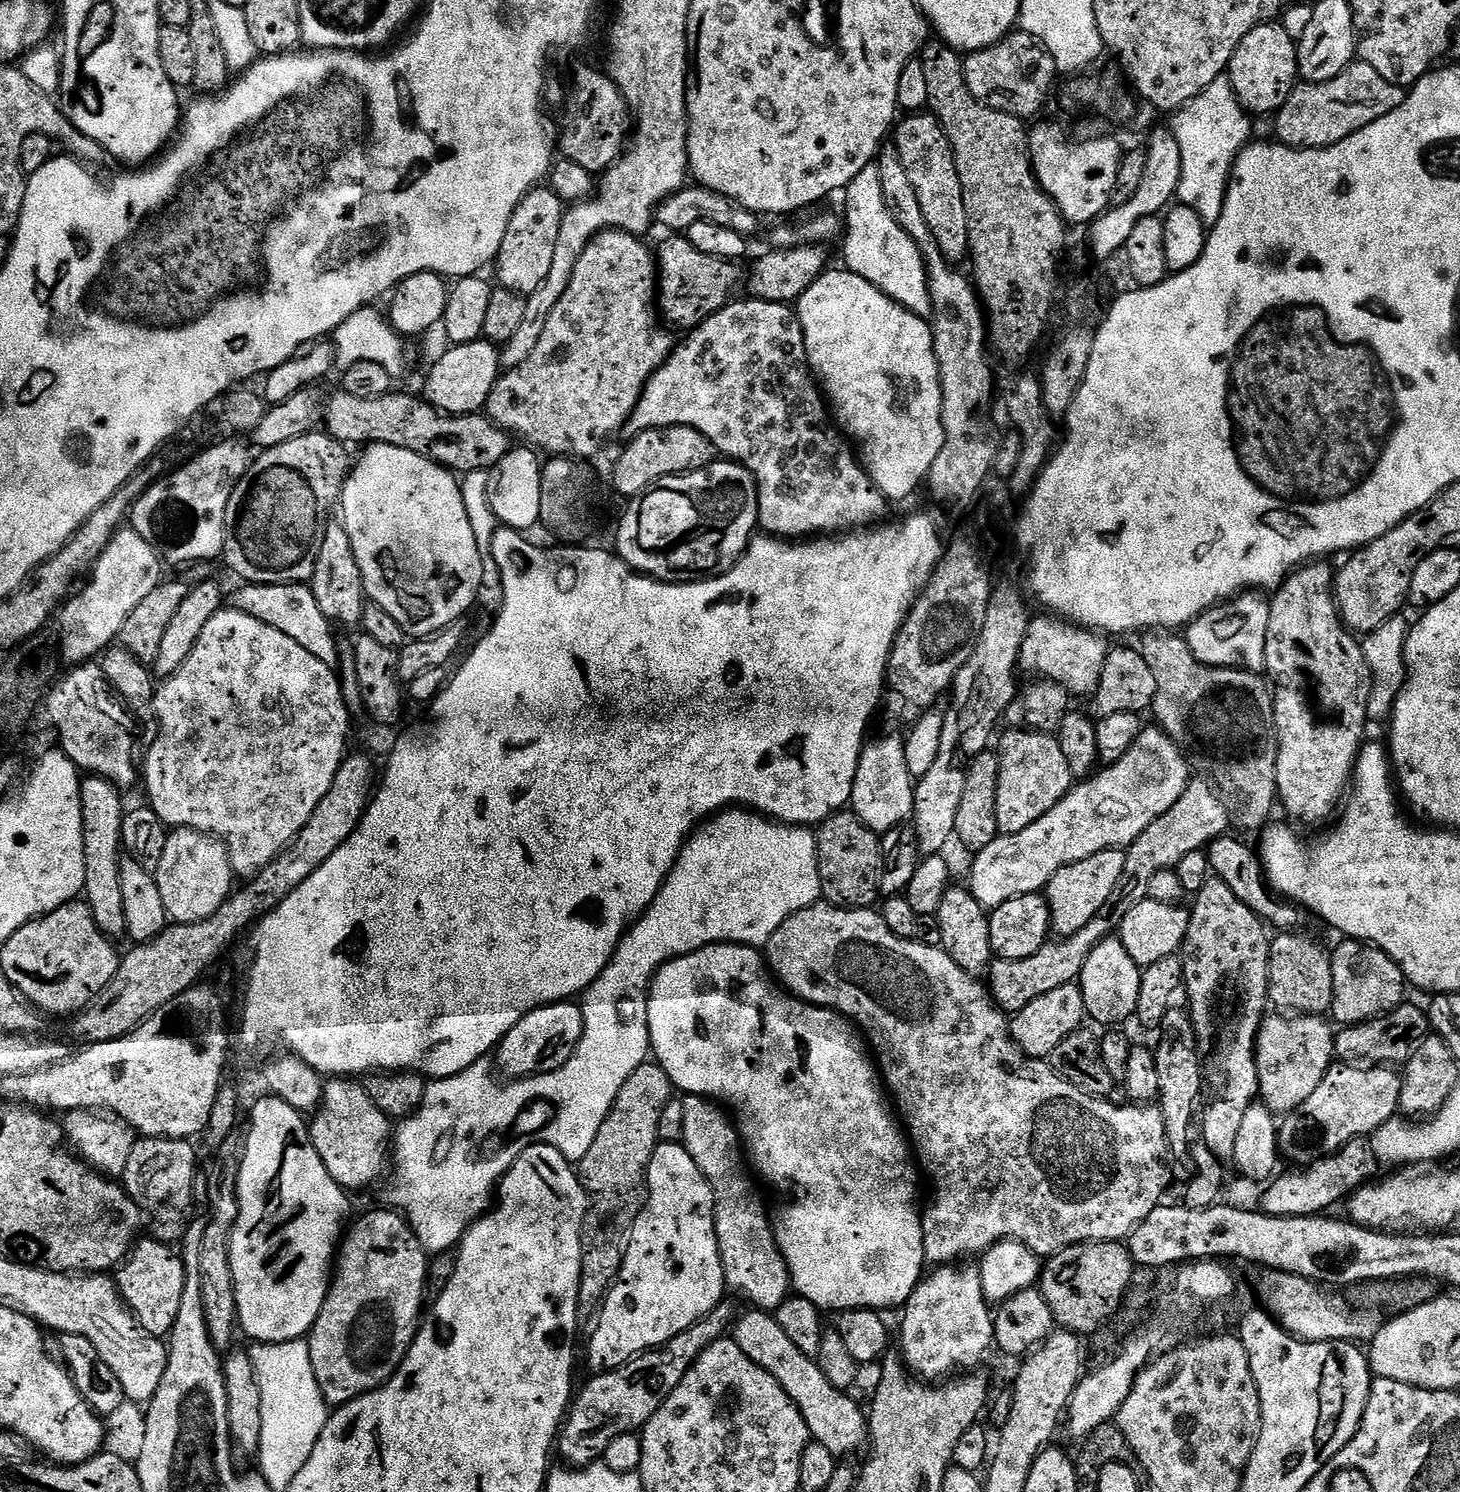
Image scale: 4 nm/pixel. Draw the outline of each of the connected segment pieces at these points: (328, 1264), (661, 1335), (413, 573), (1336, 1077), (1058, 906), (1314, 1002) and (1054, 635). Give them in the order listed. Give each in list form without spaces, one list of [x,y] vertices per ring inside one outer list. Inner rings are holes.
[[[264,1094],[264,1097],[253,1106],[250,1130],[246,1132],[246,1152],[247,1154],[240,1157],[240,1179],[236,1181],[236,1200],[240,1203],[240,1213],[236,1215],[236,1224],[232,1227],[232,1237],[230,1238],[230,1270],[236,1291],[236,1314],[239,1327],[249,1336],[249,1341],[261,1344],[281,1344],[307,1337],[322,1310],[324,1299],[328,1293],[330,1273],[334,1268],[334,1257],[337,1255],[338,1245],[341,1243],[342,1233],[346,1228],[344,1219],[348,1216],[348,1200],[344,1197],[347,1196],[345,1189],[331,1182],[325,1163],[322,1162],[318,1150],[314,1150],[307,1119],[303,1113],[294,1110],[294,1106],[282,1102],[282,1098]]]
[[[680,1142],[657,1143],[648,1167],[648,1200],[632,1224],[624,1261],[616,1281],[604,1297],[592,1337],[588,1340],[589,1373],[621,1368],[633,1356],[661,1347],[687,1328],[692,1328],[725,1299],[726,1285],[716,1237],[716,1199],[708,1180]]]
[[[369,444],[363,449],[360,461],[351,465],[348,473],[348,481],[344,483],[342,493],[342,508],[344,504],[344,517],[342,523],[346,534],[349,535],[350,545],[353,546],[354,558],[357,560],[358,569],[361,571],[364,583],[365,597],[371,603],[382,606],[386,614],[391,614],[398,621],[398,626],[409,637],[433,636],[438,630],[450,626],[456,620],[467,617],[471,610],[476,595],[480,592],[480,583],[484,580],[484,560],[480,557],[480,544],[476,541],[476,532],[472,529],[472,520],[468,517],[468,504],[464,501],[464,492],[455,475],[441,464],[428,460],[422,454],[414,454],[414,450],[402,450],[398,446],[389,444]]]
[[[1336,1062],[1322,1078],[1317,1090],[1292,1112],[1287,1113],[1278,1124],[1278,1152],[1281,1157],[1293,1160],[1293,1165],[1307,1166],[1323,1156],[1331,1156],[1347,1149],[1351,1140],[1359,1136],[1371,1137],[1388,1120],[1401,1111],[1399,1096],[1402,1094],[1403,1078],[1392,1066],[1357,1066]]]
[[[1104,849],[1096,852],[1084,861],[1074,862],[1072,865],[1062,866],[1054,878],[1050,878],[1046,895],[1048,897],[1048,909],[1052,912],[1052,932],[1057,937],[1072,936],[1101,910],[1110,894],[1113,893],[1115,884],[1122,878],[1125,861],[1123,851]]]
[[[1288,930],[1275,935],[1268,946],[1268,999],[1296,1014],[1320,1016],[1333,986],[1332,957],[1301,933]]]
[[[1048,614],[1040,615],[1044,616],[1028,621],[1028,629],[1020,648],[1019,671],[1029,672],[1029,677],[1032,678],[1053,680],[1054,683],[1061,684],[1073,697],[1091,697],[1098,690],[1102,666],[1110,651],[1110,644],[1107,644],[1109,641],[1095,631]]]

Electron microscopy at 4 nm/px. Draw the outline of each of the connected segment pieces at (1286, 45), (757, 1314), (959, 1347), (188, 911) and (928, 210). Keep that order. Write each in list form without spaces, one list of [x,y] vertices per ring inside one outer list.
[[[1280,22],[1259,24],[1250,30],[1250,34],[1246,34],[1246,38],[1242,38],[1238,50],[1234,50],[1226,75],[1234,86],[1234,94],[1240,99],[1240,105],[1249,113],[1275,114],[1280,111],[1298,83],[1296,45],[1297,41],[1286,34],[1283,23]]]
[[[751,1309],[735,1321],[731,1339],[751,1361],[771,1374],[795,1405],[806,1422],[809,1437],[826,1447],[837,1458],[846,1458],[867,1443],[867,1417],[847,1391],[830,1385],[813,1357],[802,1353],[787,1337],[775,1317],[761,1309]]]
[[[940,1266],[929,1271],[902,1304],[904,1317],[900,1320],[898,1352],[908,1371],[925,1382],[940,1382],[945,1378],[955,1377],[965,1370],[979,1369],[976,1367],[983,1362],[984,1355],[989,1351],[988,1356],[994,1348],[996,1339],[994,1312],[983,1294],[979,1267],[956,1267],[960,1266]]]
[[[192,828],[173,829],[167,838],[162,858],[154,873],[156,877],[157,899],[163,904],[169,921],[177,924],[193,924],[202,922],[228,900],[234,890],[234,873],[229,862],[228,850],[220,840],[209,836],[206,832],[194,831]]]
[[[908,114],[903,118],[905,120],[901,119],[894,128],[896,153],[910,178],[910,186],[914,186],[922,218],[926,218],[926,226],[938,250],[949,264],[959,265],[959,260],[967,261],[970,256],[970,226],[966,222],[966,202],[962,198],[962,182],[958,178],[952,143],[946,138],[944,127],[935,116]]]

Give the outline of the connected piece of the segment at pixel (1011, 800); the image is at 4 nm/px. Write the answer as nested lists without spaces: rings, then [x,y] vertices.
[[[1031,731],[1008,732],[1009,736],[998,747],[1000,757],[1000,777],[998,778],[998,799],[995,802],[995,817],[998,819],[999,833],[1021,832],[1032,823],[1032,816],[1042,818],[1052,805],[1067,795],[1074,784],[1070,766],[1063,756],[1062,746],[1052,734],[1033,734]]]

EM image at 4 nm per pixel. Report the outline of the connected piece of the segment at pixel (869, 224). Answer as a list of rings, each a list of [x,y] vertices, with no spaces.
[[[875,163],[868,164],[857,178],[852,179],[842,192],[844,196],[845,269],[856,273],[874,285],[884,296],[899,304],[901,309],[920,319],[932,317],[927,264],[920,248],[896,222],[882,198],[880,169]]]

